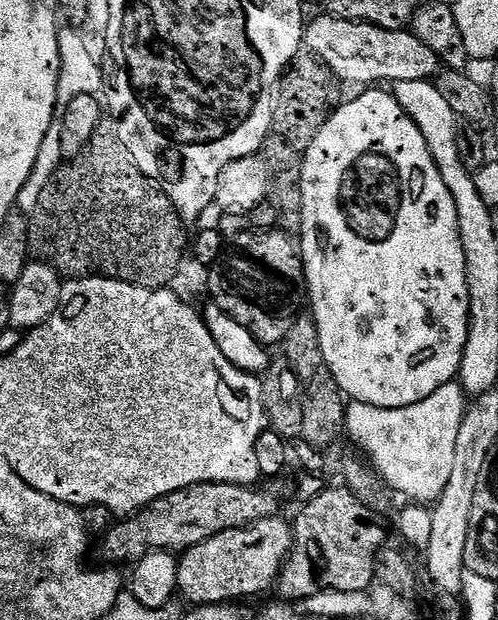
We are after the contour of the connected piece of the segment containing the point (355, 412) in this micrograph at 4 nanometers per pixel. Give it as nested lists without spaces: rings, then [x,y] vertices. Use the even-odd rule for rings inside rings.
[[[457,383],[439,387],[435,395],[427,395],[427,399],[419,403],[411,403],[411,407],[384,409],[355,401],[345,406],[345,433],[366,453],[361,452],[374,472],[393,493],[394,491],[402,493],[403,496],[409,497],[405,499],[413,503],[436,503],[443,495],[451,476],[455,456],[455,439],[458,438],[466,406],[467,394]]]

